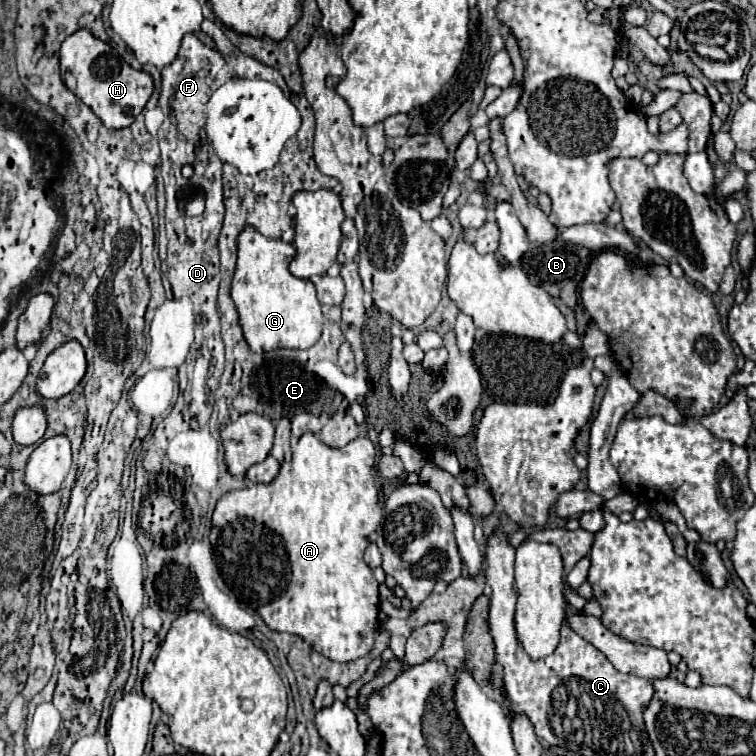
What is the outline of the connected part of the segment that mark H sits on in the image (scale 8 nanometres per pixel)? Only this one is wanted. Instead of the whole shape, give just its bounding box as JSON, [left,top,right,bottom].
[60,28,154,128]

